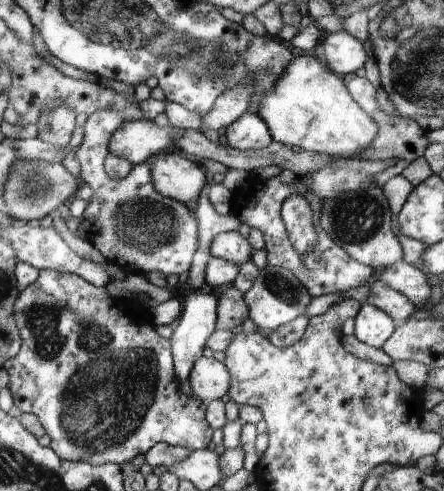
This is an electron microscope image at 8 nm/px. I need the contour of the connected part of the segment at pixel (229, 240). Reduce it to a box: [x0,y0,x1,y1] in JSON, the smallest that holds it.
[210,231,251,265]

